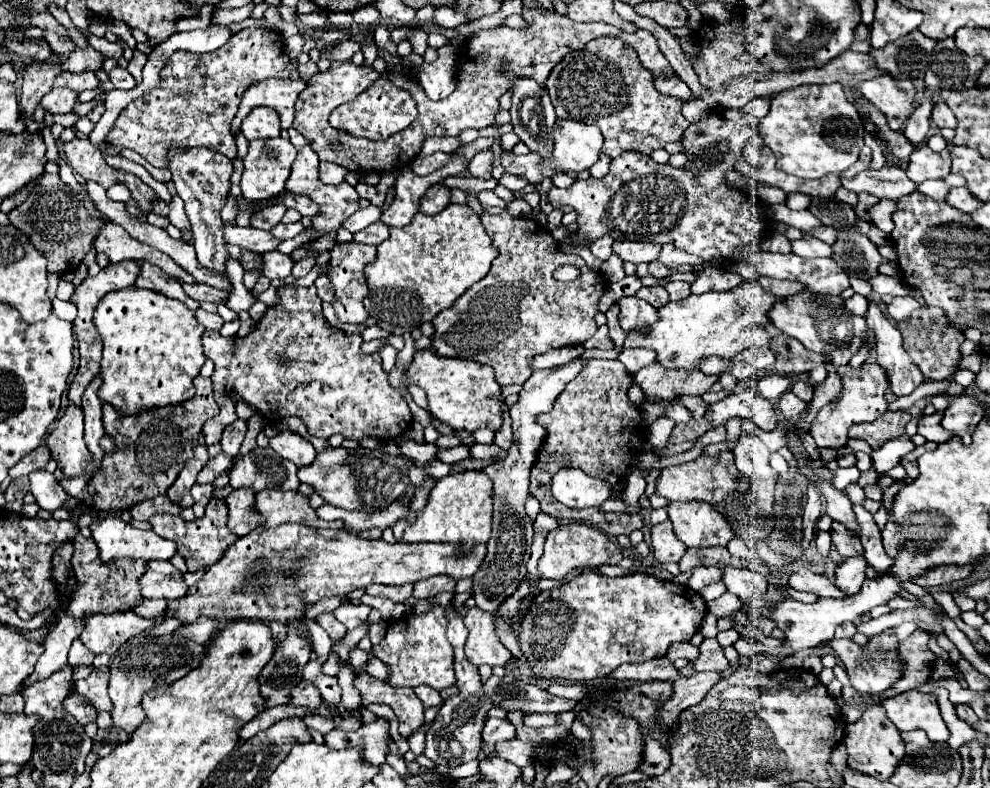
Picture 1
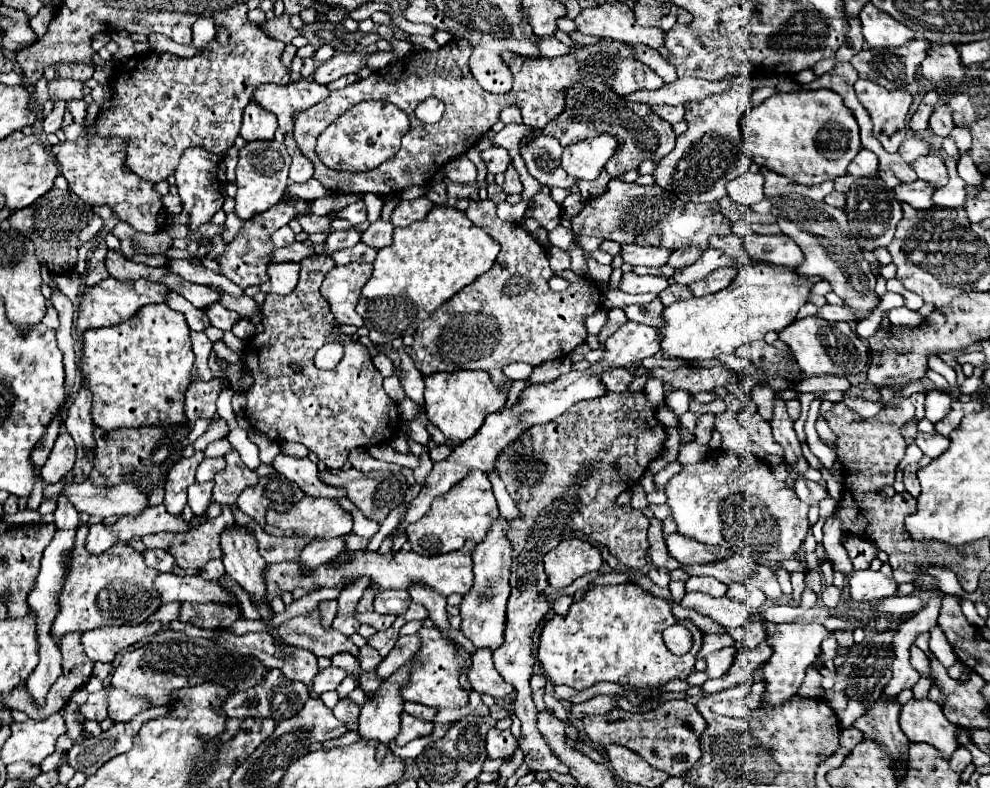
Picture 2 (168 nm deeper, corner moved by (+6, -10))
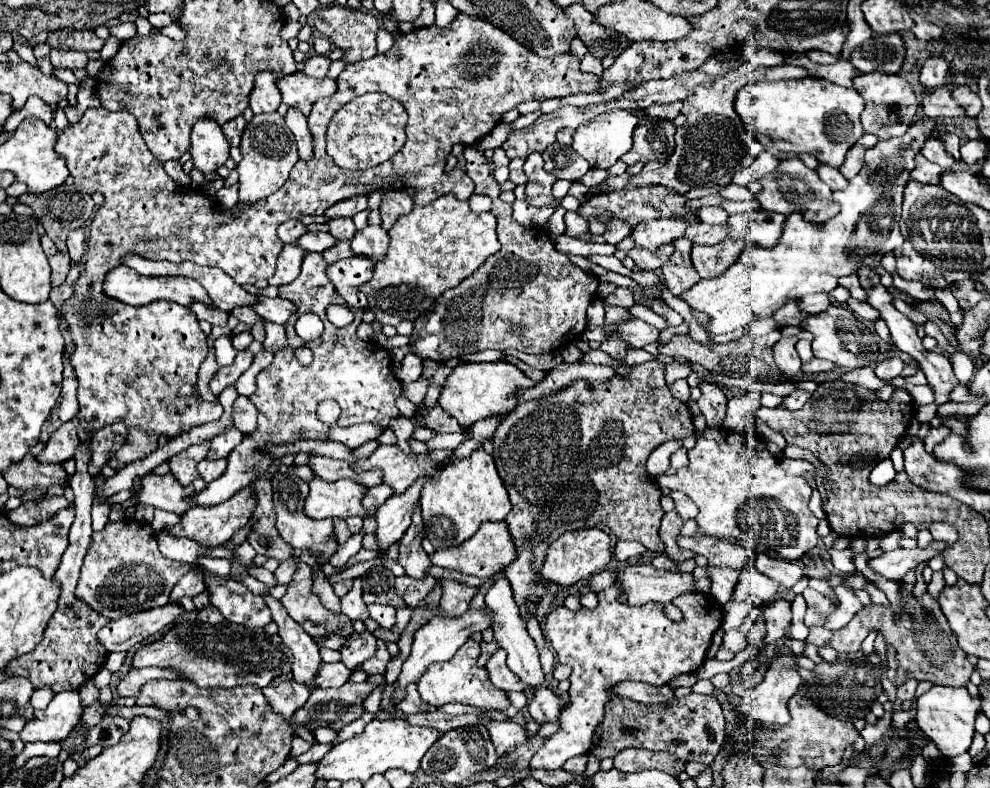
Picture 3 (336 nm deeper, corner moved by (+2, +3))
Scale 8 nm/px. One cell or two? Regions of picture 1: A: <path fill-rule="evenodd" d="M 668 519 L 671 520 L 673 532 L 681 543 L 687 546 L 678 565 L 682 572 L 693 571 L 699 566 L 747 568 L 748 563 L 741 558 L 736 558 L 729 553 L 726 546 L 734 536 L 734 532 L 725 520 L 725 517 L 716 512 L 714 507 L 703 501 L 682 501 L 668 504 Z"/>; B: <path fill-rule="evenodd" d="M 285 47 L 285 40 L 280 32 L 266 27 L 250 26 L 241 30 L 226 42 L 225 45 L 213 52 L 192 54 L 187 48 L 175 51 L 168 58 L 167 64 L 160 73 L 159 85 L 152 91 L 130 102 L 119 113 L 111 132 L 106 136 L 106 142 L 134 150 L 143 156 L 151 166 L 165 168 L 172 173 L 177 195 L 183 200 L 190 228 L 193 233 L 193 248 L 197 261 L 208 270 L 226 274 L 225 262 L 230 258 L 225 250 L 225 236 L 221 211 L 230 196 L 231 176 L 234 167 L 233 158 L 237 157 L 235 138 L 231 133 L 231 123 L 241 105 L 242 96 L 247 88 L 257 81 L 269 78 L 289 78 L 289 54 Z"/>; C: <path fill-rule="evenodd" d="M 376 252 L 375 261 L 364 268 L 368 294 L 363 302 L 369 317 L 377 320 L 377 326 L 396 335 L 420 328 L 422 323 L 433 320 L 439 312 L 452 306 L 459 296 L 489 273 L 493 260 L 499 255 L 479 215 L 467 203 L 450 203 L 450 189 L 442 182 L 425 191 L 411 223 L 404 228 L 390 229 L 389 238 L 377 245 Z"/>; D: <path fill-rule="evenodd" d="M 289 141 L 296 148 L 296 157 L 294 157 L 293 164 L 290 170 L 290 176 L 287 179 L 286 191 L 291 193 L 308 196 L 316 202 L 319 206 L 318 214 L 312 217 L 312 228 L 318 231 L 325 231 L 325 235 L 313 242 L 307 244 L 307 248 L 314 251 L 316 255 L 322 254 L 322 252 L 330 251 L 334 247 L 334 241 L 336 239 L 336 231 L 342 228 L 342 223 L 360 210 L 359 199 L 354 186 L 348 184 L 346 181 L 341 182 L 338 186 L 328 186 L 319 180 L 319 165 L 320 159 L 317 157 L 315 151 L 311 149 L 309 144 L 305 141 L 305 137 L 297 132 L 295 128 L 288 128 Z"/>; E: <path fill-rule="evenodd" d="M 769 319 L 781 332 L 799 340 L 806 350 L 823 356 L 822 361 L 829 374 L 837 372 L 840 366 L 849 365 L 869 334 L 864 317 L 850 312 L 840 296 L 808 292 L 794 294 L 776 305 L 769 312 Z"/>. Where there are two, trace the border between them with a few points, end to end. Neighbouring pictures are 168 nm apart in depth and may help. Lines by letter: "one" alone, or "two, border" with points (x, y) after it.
A: two, border (688, 547), (710, 545), (723, 545), (725, 547)
B: two, border (231, 160), (223, 153), (215, 151), (208, 146), (174, 147), (167, 154), (168, 168)
C: two, border (449, 204), (434, 214), (418, 211)
D: one
E: one

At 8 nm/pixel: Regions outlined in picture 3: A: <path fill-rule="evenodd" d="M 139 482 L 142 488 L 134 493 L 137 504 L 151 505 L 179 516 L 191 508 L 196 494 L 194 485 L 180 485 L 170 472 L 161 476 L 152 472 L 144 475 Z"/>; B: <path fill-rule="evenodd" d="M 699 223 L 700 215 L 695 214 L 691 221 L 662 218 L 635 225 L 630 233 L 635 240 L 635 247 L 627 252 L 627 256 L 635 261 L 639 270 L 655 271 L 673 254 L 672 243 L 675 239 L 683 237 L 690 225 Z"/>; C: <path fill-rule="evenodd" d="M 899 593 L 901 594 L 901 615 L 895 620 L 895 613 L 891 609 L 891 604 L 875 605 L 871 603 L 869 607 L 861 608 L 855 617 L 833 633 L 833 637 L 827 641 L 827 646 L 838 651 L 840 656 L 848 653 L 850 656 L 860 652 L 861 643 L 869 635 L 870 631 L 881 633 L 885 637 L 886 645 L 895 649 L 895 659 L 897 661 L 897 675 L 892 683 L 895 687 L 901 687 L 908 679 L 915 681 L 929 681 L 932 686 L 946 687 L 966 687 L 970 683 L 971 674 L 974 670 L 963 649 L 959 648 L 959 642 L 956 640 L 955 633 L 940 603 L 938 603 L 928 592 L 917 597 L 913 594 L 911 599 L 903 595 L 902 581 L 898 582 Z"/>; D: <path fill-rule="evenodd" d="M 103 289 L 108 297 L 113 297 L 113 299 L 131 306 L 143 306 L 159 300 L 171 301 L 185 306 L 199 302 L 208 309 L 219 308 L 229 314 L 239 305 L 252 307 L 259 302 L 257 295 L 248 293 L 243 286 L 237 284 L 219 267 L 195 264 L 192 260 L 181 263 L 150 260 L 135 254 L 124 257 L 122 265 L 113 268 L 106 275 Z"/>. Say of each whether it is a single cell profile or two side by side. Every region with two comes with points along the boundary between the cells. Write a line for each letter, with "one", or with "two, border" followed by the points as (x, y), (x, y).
A: one
B: two, border (671, 244), (663, 243), (653, 250), (635, 246)
C: one
D: two, border (122, 264), (151, 276), (182, 275), (194, 278), (206, 290), (216, 307)

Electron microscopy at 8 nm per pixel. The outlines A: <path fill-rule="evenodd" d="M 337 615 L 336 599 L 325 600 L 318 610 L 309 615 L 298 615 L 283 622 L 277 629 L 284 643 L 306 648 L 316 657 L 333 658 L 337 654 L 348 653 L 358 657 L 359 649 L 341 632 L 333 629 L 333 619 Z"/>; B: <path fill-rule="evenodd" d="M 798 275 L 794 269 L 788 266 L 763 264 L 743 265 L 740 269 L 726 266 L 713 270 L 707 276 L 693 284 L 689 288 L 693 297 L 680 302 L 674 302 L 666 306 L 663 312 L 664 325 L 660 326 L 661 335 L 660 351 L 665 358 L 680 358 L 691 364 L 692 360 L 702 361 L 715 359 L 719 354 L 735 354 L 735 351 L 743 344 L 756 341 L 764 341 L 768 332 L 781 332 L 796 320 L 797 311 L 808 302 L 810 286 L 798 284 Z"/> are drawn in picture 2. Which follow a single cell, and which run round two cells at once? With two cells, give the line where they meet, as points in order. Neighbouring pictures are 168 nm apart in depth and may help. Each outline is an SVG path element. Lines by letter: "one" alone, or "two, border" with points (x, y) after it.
A: two, border (317, 610), (320, 624), (326, 628), (332, 627)
B: two, border (738, 269), (730, 283), (719, 291), (693, 297)

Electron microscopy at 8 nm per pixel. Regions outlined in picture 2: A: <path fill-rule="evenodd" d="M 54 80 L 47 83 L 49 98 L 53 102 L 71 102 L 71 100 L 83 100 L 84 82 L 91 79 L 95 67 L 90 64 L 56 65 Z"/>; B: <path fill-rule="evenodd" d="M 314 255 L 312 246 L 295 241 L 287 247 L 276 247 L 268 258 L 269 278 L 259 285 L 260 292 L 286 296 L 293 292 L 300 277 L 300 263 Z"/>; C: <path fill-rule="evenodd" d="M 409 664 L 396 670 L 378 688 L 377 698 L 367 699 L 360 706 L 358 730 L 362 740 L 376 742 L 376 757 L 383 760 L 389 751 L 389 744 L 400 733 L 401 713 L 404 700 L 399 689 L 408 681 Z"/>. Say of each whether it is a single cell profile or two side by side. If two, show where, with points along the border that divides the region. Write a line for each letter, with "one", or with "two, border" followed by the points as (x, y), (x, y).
A: two, border (57, 77), (69, 77), (83, 83)
B: two, border (270, 263), (283, 261), (299, 263)
C: one

